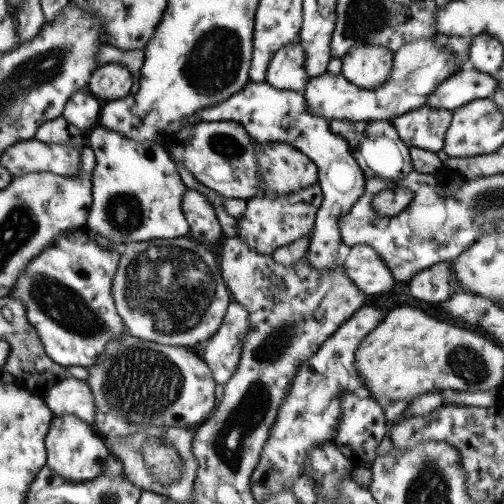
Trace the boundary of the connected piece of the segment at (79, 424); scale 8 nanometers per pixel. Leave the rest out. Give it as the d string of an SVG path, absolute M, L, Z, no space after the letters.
M73 415L54 416L45 439L45 450L47 466L65 481L74 483L85 483L97 478L103 472L103 465L110 453L98 434Z

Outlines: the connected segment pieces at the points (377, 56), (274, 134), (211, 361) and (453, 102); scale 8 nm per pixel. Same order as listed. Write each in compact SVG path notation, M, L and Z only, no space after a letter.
M356 45L341 59L341 76L364 89L374 89L390 75L393 55L382 45Z
M268 82L246 83L241 91L234 93L229 99L204 107L202 111L184 117L182 127L192 126L198 122L234 121L244 126L250 138L255 142L284 142L297 147L318 166L319 181L323 192L323 202L316 212L313 232L306 257L316 269L332 269L336 267L339 250L343 248L338 217L348 210L364 194L366 184L362 167L352 157L352 147L348 140L338 133L330 131L326 117L312 115L306 107L306 97L301 91L283 91L270 86Z
M236 301L229 304L222 324L208 340L202 358L214 380L225 385L242 356L242 345L249 327L249 312Z
M470 66L441 82L426 98L426 106L436 110L453 111L474 99L492 96L498 87L497 80Z

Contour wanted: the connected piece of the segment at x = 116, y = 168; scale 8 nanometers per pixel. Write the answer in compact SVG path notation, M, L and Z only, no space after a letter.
M98 125L86 140L96 159L92 170L93 204L84 226L87 232L110 238L120 247L127 241L189 237L190 227L181 208L187 186L180 178L175 161L161 143L136 141Z

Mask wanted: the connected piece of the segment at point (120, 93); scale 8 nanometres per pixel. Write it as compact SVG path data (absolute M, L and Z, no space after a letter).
M110 62L95 70L87 86L101 101L113 101L130 94L134 74L123 64Z

